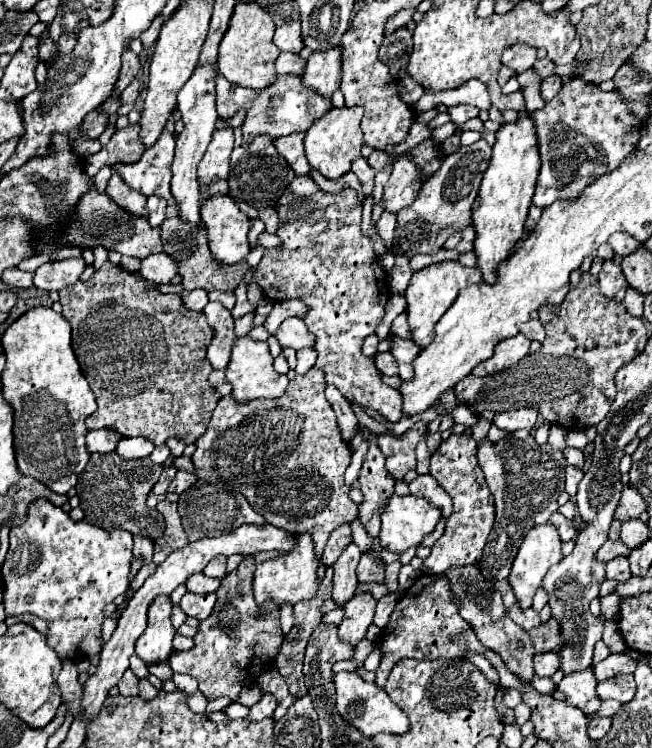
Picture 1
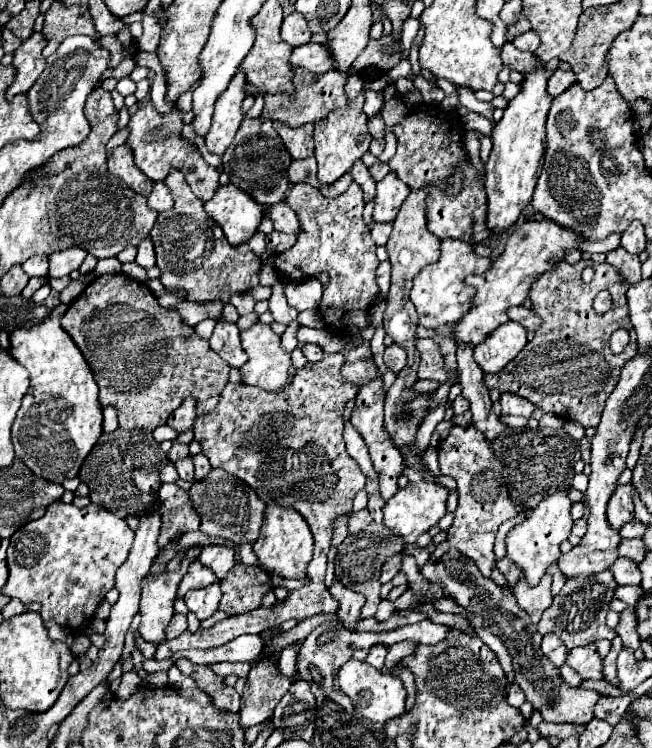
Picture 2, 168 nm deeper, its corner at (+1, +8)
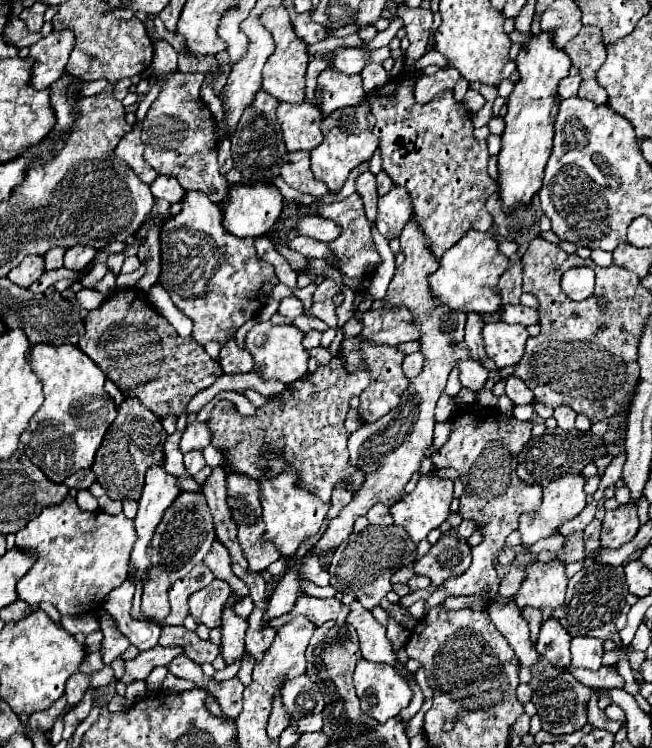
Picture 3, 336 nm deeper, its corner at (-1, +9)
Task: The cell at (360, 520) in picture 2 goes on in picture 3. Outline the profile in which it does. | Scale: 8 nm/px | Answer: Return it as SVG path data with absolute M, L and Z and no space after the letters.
M374 504L368 510L366 518L368 518L370 524L382 524L382 526L390 526L392 524L392 514L390 514L388 506L384 506L384 504Z

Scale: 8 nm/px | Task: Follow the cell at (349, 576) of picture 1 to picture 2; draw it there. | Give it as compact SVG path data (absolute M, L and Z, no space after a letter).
M334 581L332 587L330 587L330 593L334 595L334 599L340 603L340 609L338 609L338 619L342 621L342 625L350 631L356 629L356 625L362 621L360 617L360 609L364 605L364 595L362 593L356 593L348 587L344 587L342 583Z

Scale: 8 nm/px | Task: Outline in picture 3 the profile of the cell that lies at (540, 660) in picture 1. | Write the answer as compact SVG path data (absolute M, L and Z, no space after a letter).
M550 618L542 624L536 650L554 666L564 668L570 664L570 634L554 618Z

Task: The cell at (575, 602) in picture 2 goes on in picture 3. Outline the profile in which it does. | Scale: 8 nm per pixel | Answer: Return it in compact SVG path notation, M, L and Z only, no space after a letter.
M594 564L588 568L582 568L578 574L574 574L568 580L566 590L566 604L556 608L552 612L552 618L556 618L572 636L594 636L600 640L616 640L616 648L622 646L618 630L616 630L616 618L626 606L626 580L622 574L622 566L610 566L610 564Z

